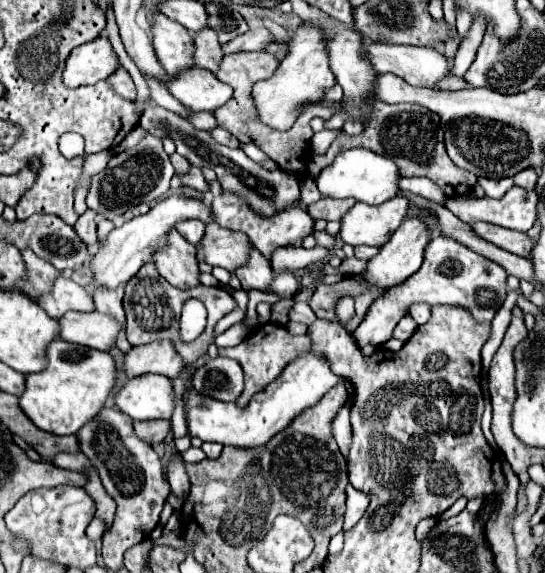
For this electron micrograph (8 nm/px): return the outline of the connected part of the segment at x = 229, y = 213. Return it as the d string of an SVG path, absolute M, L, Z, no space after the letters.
M210 181L210 193L214 195L212 197L212 213L214 213L214 221L224 227L224 229L232 229L232 231L242 231L250 237L250 241L260 249L260 251L272 251L276 247L286 247L286 245L292 245L292 247L300 247L300 243L312 235L312 227L314 227L314 221L312 217L300 209L300 207L292 207L284 213L278 213L274 217L268 217L268 219L262 219L260 215L256 215L244 199L240 199L238 195L232 195L232 193L224 193L220 183L218 181Z

